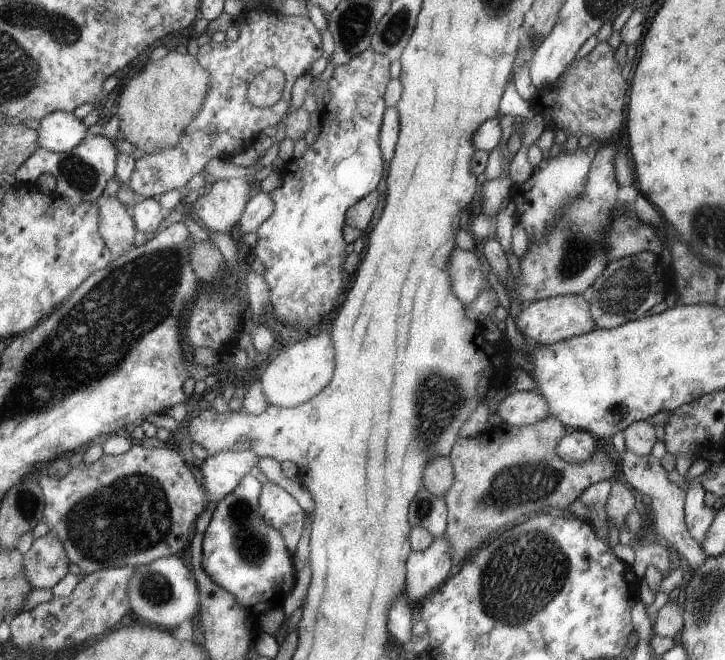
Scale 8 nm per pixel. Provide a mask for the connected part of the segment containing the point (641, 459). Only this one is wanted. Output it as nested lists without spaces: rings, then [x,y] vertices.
[[[622,449],[621,458],[620,467],[627,485],[634,492],[638,491],[651,500],[649,507],[651,509],[650,528],[654,528],[658,537],[668,541],[678,554],[685,558],[684,561],[688,564],[688,569],[698,570],[706,562],[707,556],[688,530],[686,515],[684,514],[687,492],[670,482],[668,473],[662,467],[661,460],[654,458],[652,455],[636,456],[628,449]]]

